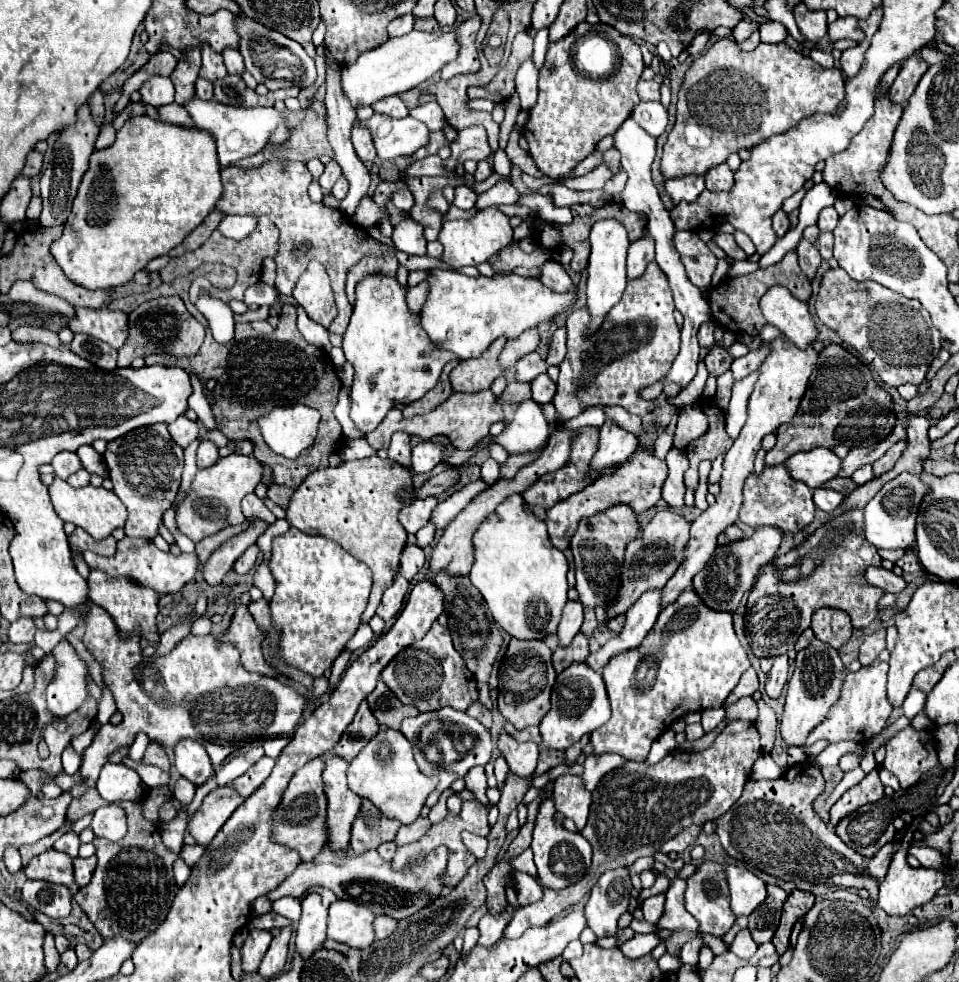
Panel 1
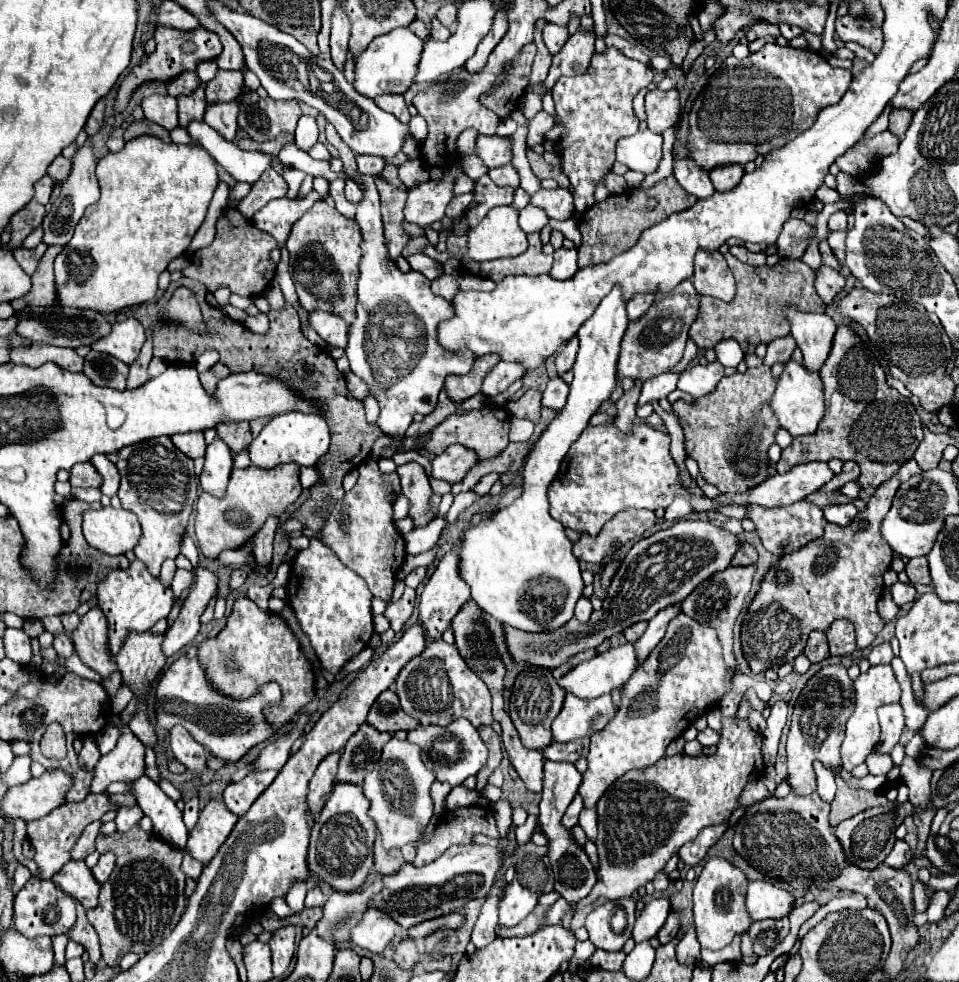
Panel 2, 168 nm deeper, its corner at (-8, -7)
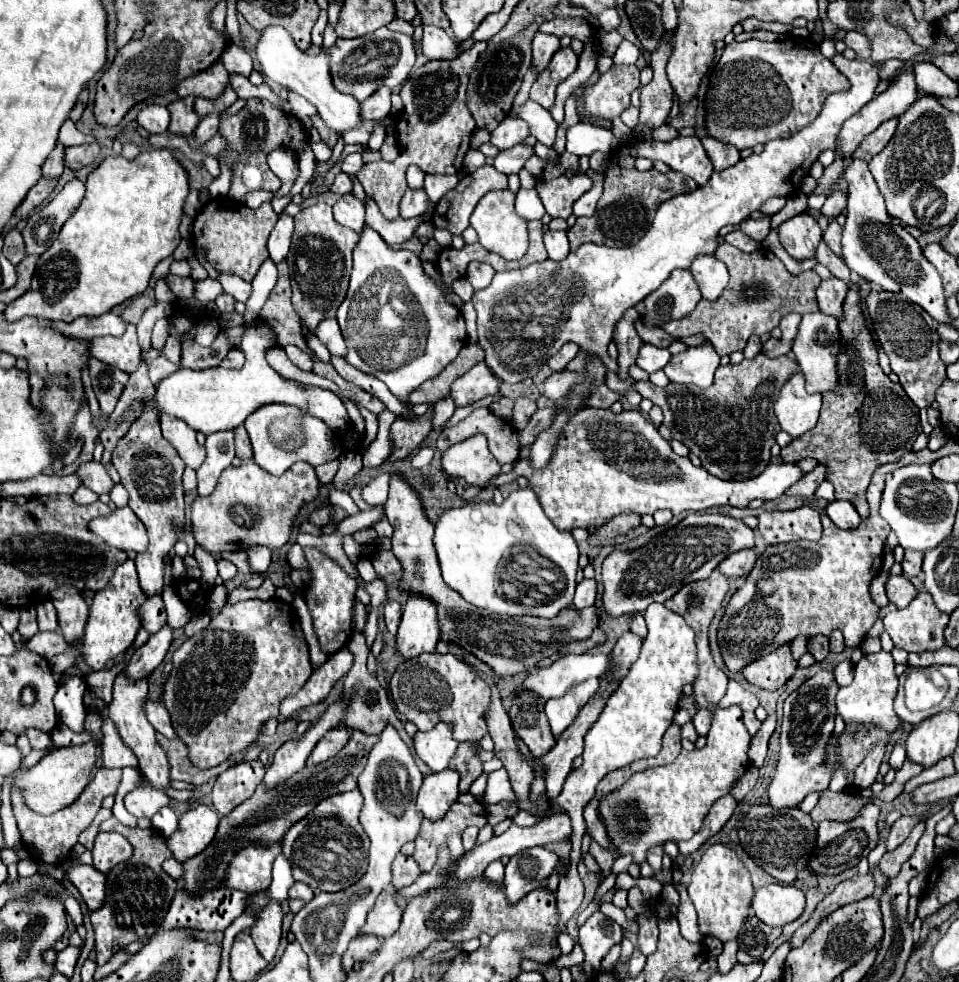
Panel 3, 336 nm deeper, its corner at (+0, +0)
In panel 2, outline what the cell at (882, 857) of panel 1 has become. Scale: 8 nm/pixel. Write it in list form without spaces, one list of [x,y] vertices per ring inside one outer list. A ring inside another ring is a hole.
[[[896,840],[892,852],[886,856],[884,862],[886,862],[890,868],[896,868],[896,870],[898,870],[898,868],[906,866],[908,860],[910,860],[910,848],[908,848],[908,844],[906,844],[904,840]]]

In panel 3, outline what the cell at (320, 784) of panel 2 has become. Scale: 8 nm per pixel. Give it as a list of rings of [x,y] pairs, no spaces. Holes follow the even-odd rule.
[[[336,727],[336,729],[328,731],[328,735],[324,735],[318,741],[318,745],[314,747],[312,755],[308,757],[308,763],[310,765],[318,765],[318,763],[324,763],[330,757],[334,757],[346,745],[346,741],[350,737],[350,731],[352,729],[346,729],[346,727]]]

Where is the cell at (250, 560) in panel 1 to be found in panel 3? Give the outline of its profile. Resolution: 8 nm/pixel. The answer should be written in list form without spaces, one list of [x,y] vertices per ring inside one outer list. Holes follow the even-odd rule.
[[[224,559],[218,561],[218,571],[220,571],[220,577],[222,577],[224,581],[230,581],[230,579],[238,573],[236,565],[234,565],[232,561],[224,561]]]

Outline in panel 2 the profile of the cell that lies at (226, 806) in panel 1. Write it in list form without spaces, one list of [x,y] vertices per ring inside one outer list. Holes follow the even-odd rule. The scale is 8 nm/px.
[[[210,800],[204,810],[200,810],[198,824],[190,832],[186,846],[188,854],[202,864],[208,864],[216,856],[220,844],[226,842],[236,822],[238,816],[232,814],[224,802]]]

